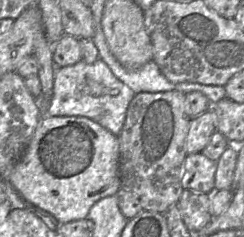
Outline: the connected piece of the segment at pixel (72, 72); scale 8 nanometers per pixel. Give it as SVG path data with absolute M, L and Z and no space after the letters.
M82 59L74 65L56 68L52 96L43 116L87 117L118 136L124 125L128 106L135 95L102 59L91 64Z

